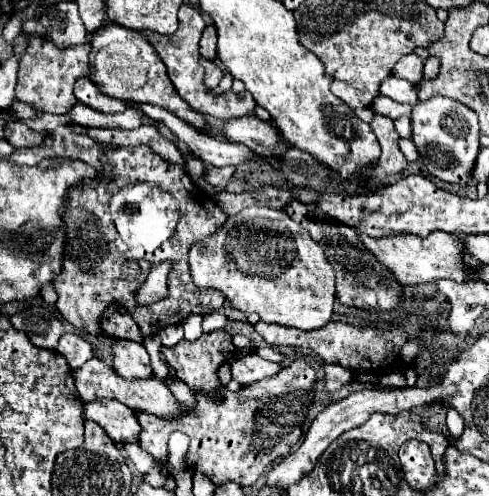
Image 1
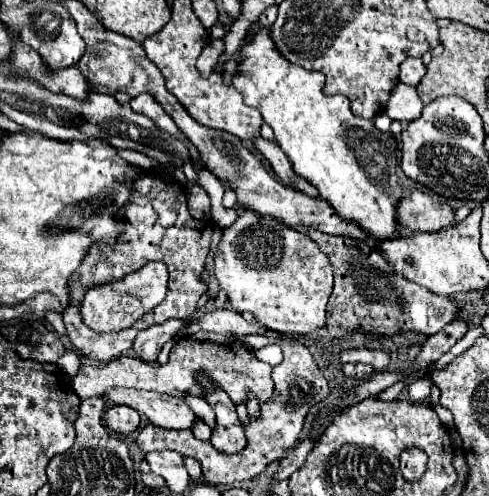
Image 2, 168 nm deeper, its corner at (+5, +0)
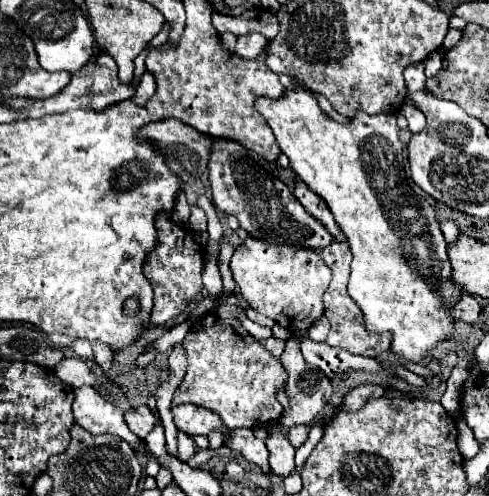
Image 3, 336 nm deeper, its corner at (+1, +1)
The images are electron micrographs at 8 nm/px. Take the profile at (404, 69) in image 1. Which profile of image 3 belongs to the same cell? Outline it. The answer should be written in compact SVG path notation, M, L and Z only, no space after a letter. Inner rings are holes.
M422 62L410 64L410 66L404 70L404 78L406 78L406 88L408 88L408 92L418 92L418 90L424 90L424 88L426 88L424 64L422 64Z

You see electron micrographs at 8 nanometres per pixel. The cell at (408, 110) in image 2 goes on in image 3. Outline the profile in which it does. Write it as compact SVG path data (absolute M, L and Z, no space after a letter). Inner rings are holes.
M408 102L402 106L402 114L406 116L406 120L408 120L408 132L410 134L416 134L418 130L424 130L424 126L426 126L426 118L424 118L424 114L420 112L420 110L416 110L414 106L410 106Z

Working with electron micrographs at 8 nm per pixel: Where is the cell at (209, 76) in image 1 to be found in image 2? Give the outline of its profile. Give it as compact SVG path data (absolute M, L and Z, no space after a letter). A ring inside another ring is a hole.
M210 39L210 41L206 43L206 47L202 49L202 53L200 53L200 57L198 57L198 63L196 63L196 69L198 69L198 73L200 73L204 79L212 73L212 67L214 67L216 59L220 57L222 47L224 47L222 39Z

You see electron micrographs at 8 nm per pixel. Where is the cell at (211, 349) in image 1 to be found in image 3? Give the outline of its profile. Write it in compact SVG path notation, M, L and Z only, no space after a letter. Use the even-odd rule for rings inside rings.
M246 428L234 430L232 438L224 446L240 452L248 462L260 466L264 472L268 470L268 450L266 450L266 444L264 444L264 440L256 438L252 430L246 430Z

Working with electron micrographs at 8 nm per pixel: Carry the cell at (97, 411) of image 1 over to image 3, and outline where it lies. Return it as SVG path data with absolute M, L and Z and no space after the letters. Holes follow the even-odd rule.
M138 406L126 412L126 422L138 438L144 438L160 422L160 418L148 406Z

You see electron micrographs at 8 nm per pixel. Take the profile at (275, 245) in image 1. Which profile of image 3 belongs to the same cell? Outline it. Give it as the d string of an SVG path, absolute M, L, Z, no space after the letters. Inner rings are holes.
M248 236L246 242L234 250L234 256L230 260L230 270L232 270L232 276L234 276L236 286L240 290L240 296L246 300L246 304L250 308L254 308L256 312L272 318L276 324L280 324L288 330L306 330L324 312L322 294L330 284L332 272L322 262L318 252L312 252L308 248L296 248L296 246L274 246L264 240L256 240L256 238Z

